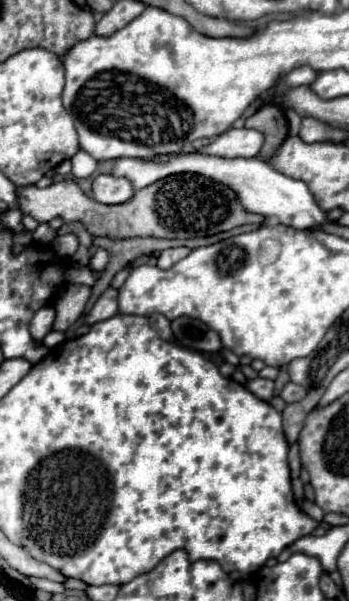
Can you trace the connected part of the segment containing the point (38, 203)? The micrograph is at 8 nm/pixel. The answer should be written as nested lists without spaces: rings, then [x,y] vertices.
[[[178,173],[166,179],[160,179],[122,203],[122,205],[102,205],[90,197],[86,197],[74,179],[66,179],[60,183],[52,183],[50,187],[20,187],[18,189],[18,205],[24,215],[34,217],[44,223],[52,217],[62,217],[66,223],[80,221],[92,235],[110,235],[120,239],[130,237],[168,237],[168,239],[190,239],[190,237],[206,237],[222,231],[230,231],[240,225],[264,223],[264,215],[248,213],[236,193],[218,181],[208,181],[202,175],[194,173]]]

